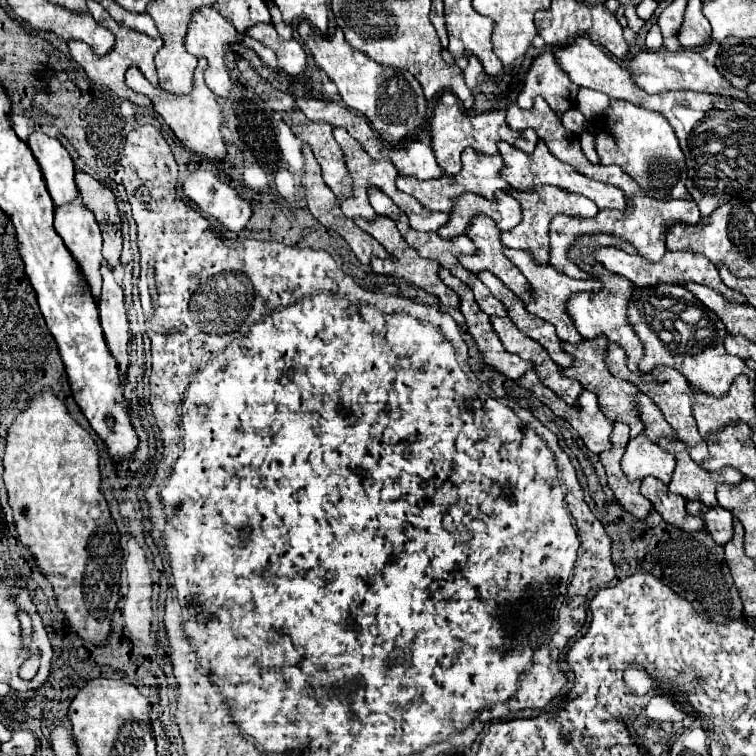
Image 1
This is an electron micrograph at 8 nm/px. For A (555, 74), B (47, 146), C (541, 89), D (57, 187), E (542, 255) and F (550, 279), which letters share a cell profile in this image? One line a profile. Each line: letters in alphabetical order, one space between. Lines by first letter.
A C
B D
E
F

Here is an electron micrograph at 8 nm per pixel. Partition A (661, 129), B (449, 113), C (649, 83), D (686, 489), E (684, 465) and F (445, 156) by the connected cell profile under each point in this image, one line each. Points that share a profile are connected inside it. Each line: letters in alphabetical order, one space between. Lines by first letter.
A
B F
C
D E

